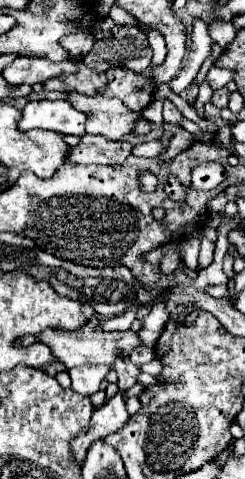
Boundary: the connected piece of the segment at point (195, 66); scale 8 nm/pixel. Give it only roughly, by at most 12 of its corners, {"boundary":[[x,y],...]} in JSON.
{"boundary":[[195,18],[187,64],[169,82],[183,92],[213,52],[213,40],[201,18]]}

